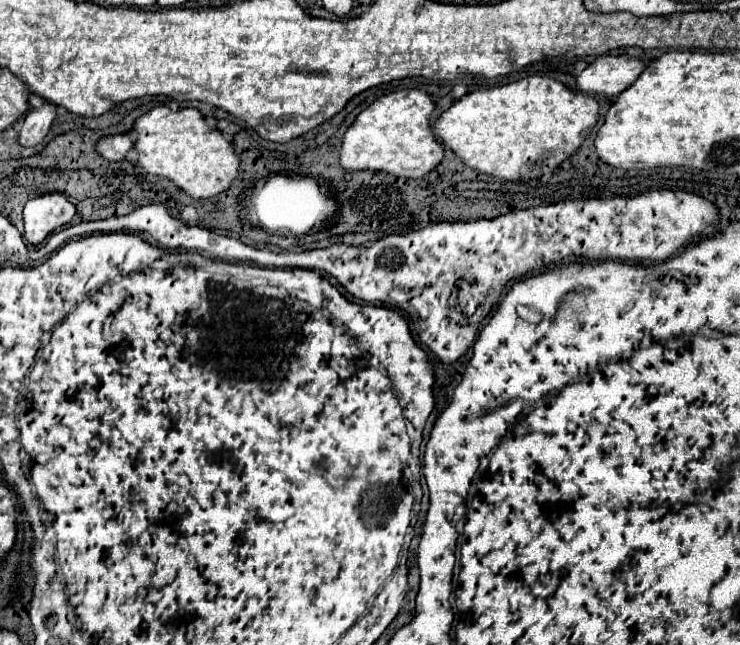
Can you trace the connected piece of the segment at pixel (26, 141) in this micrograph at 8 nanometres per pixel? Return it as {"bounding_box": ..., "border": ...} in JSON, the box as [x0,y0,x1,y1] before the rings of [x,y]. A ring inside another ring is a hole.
{"bounding_box":[19,102,57,146],"border":[[[43,102],[39,108],[31,108],[23,118],[23,128],[19,132],[21,146],[37,146],[49,132],[53,120],[57,116],[57,106],[53,102]]]}

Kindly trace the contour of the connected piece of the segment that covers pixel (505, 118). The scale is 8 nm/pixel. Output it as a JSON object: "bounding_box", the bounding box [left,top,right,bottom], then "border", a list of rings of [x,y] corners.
{"bounding_box":[433,76,599,182],"border":[[[531,76],[505,86],[465,94],[435,120],[433,130],[443,140],[443,144],[461,158],[465,166],[481,174],[489,174],[507,182],[539,180],[541,176],[553,174],[567,158],[579,150],[583,140],[597,124],[597,110],[599,104],[591,96],[573,92],[553,78]]]}

